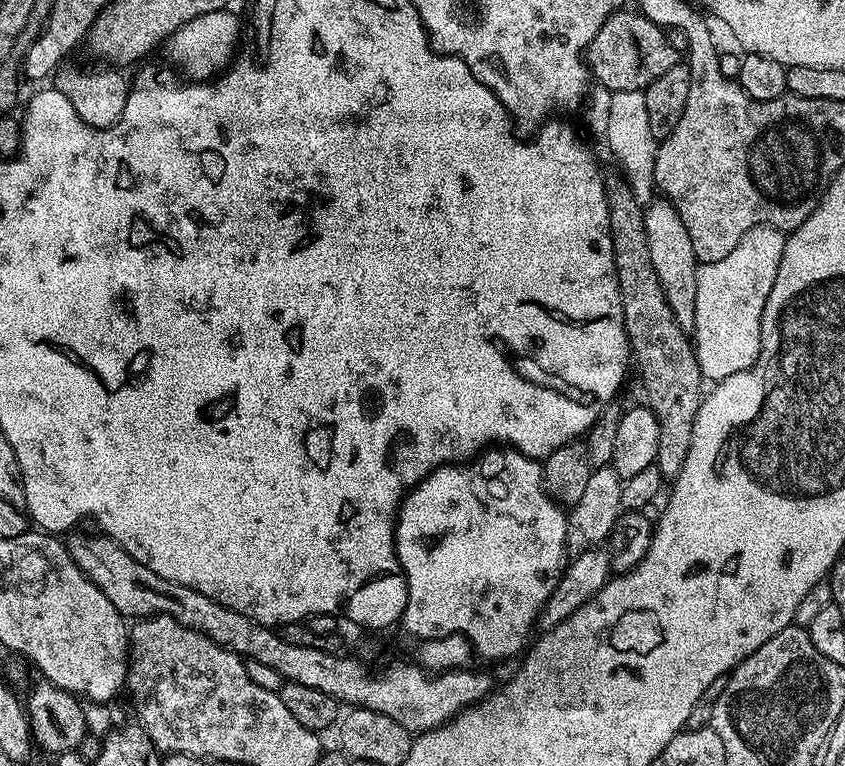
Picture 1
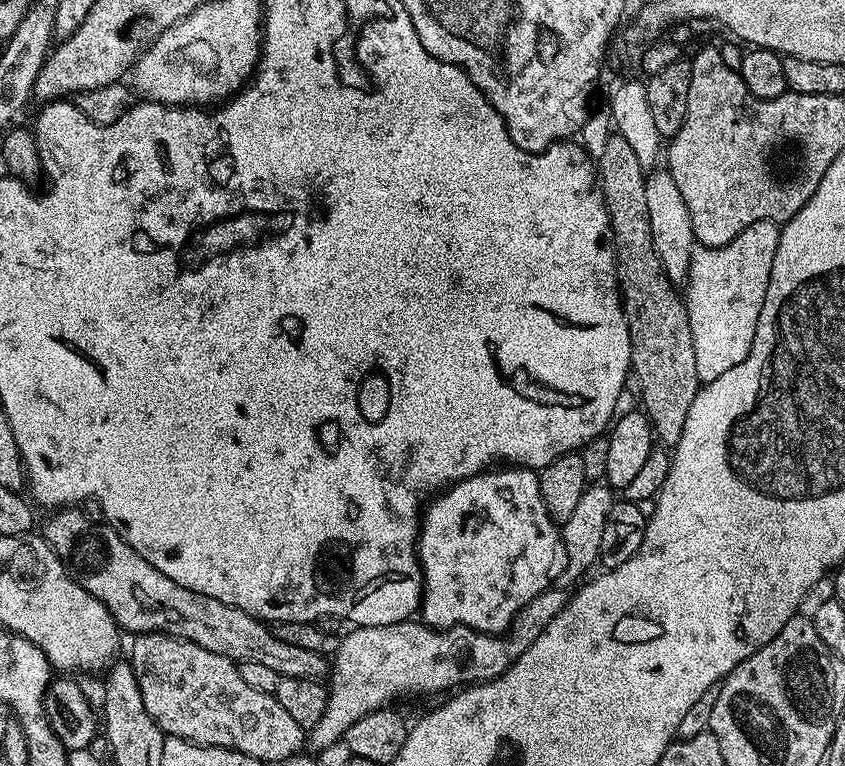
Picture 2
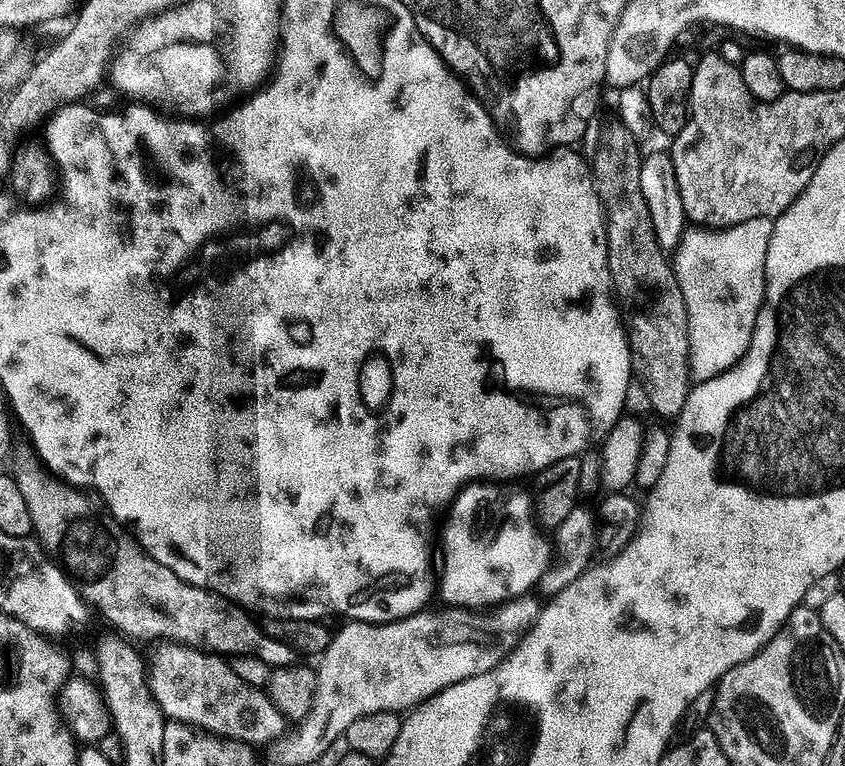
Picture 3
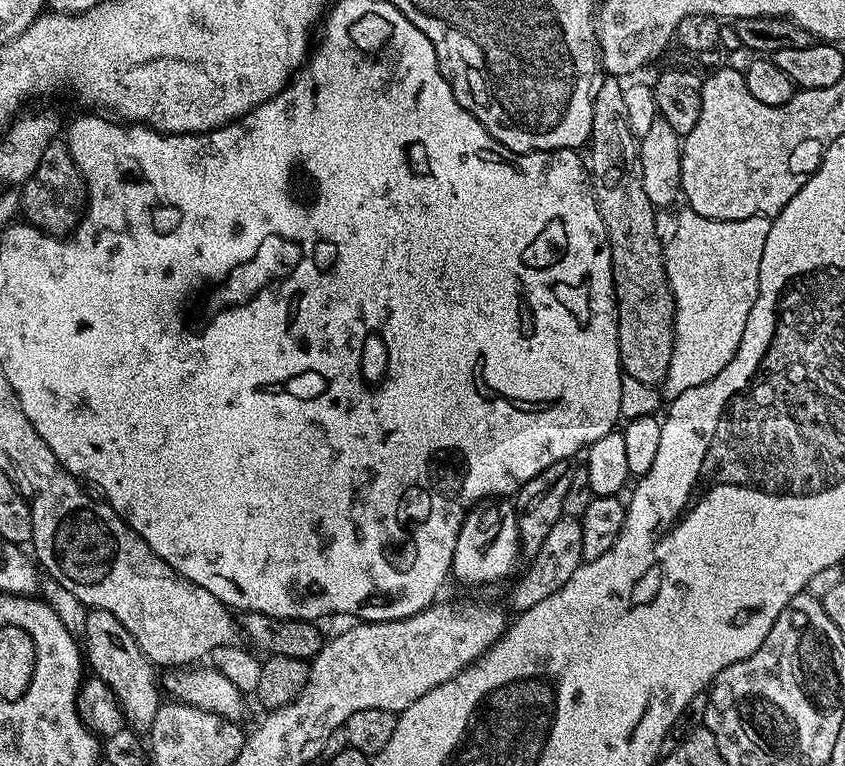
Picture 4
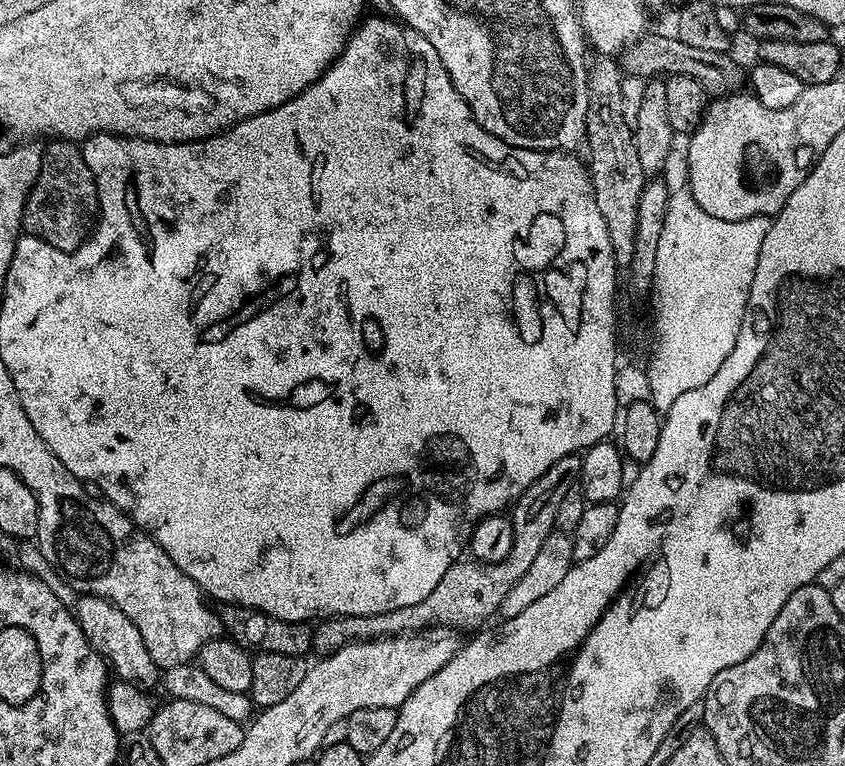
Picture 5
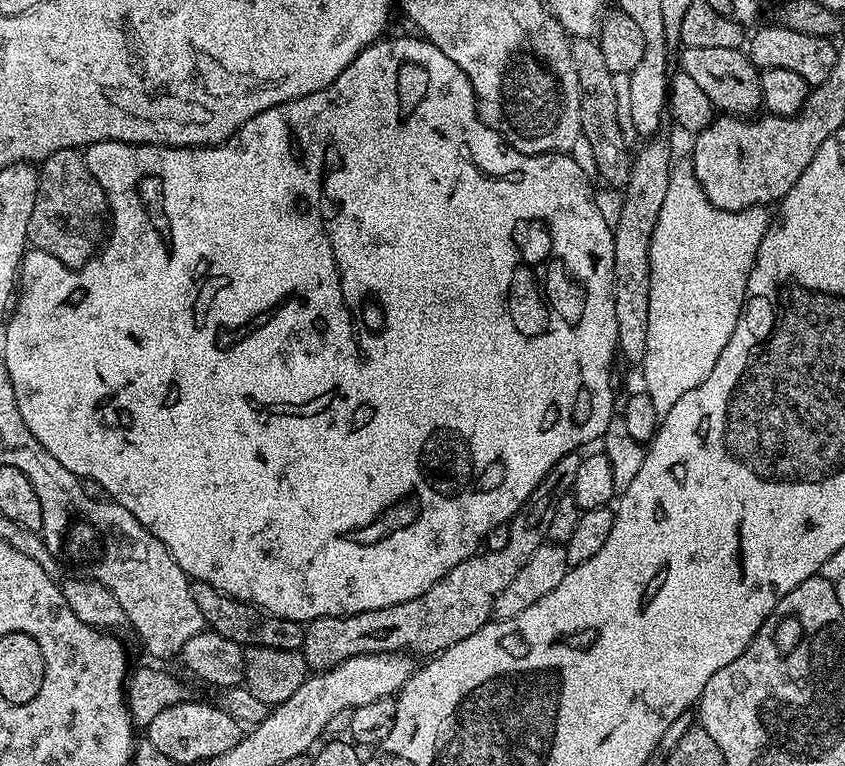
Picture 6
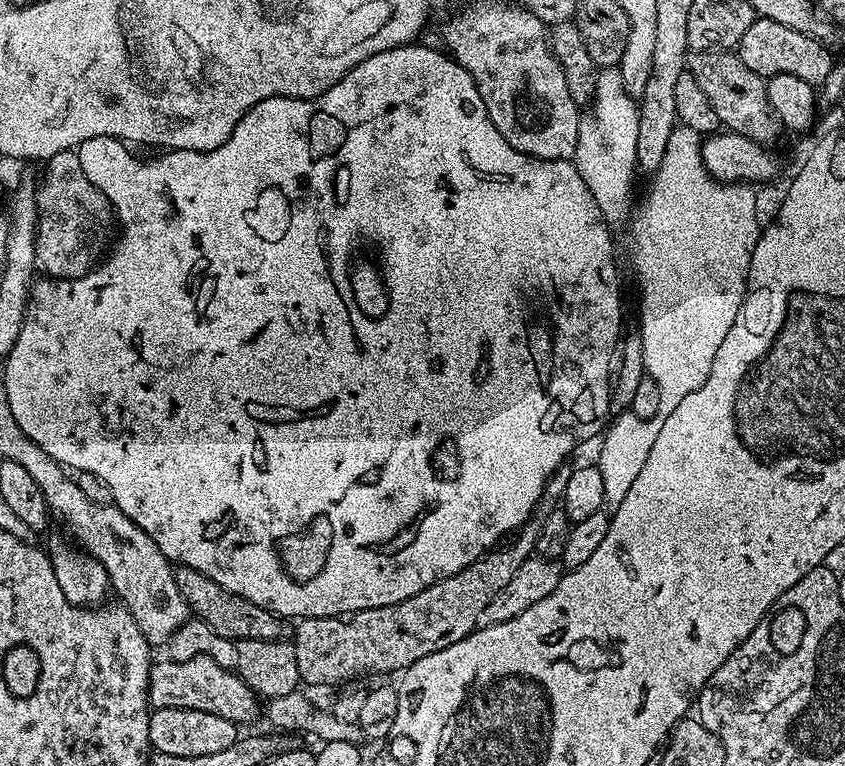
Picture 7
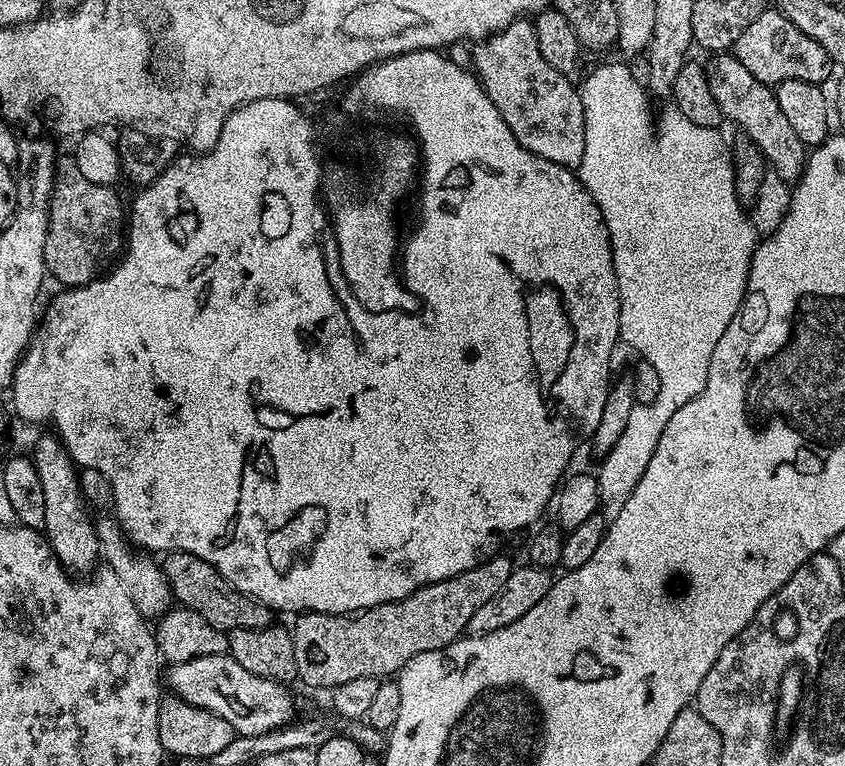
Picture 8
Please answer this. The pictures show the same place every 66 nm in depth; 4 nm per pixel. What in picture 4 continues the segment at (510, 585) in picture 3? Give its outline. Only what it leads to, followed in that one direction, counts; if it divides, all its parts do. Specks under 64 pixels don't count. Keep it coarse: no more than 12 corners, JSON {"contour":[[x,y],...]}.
{"contour":[[477,504],[460,527],[451,575],[488,584],[515,573],[517,509]]}

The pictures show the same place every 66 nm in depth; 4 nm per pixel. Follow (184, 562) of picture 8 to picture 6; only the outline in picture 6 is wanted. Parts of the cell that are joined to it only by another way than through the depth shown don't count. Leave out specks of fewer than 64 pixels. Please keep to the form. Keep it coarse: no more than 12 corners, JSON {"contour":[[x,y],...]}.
{"contour":[[192,580],[211,631],[244,648],[301,651],[305,625]]}

